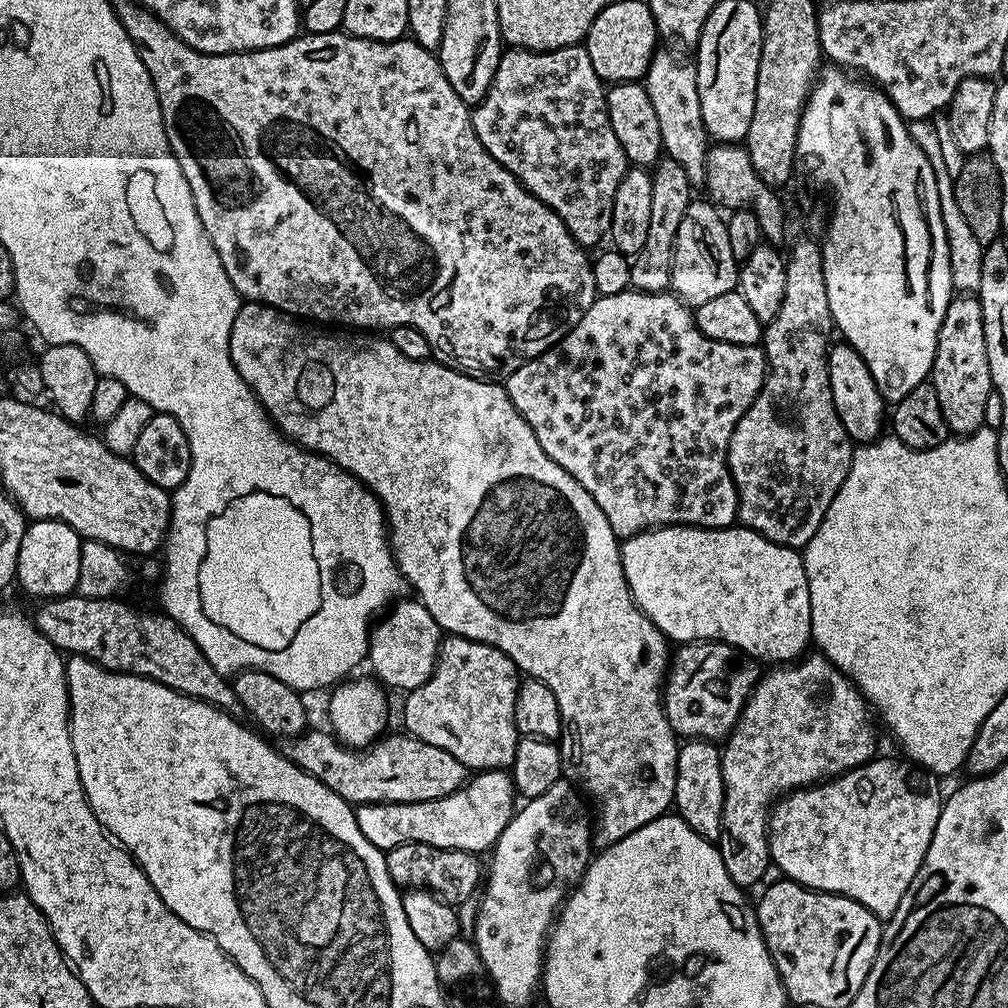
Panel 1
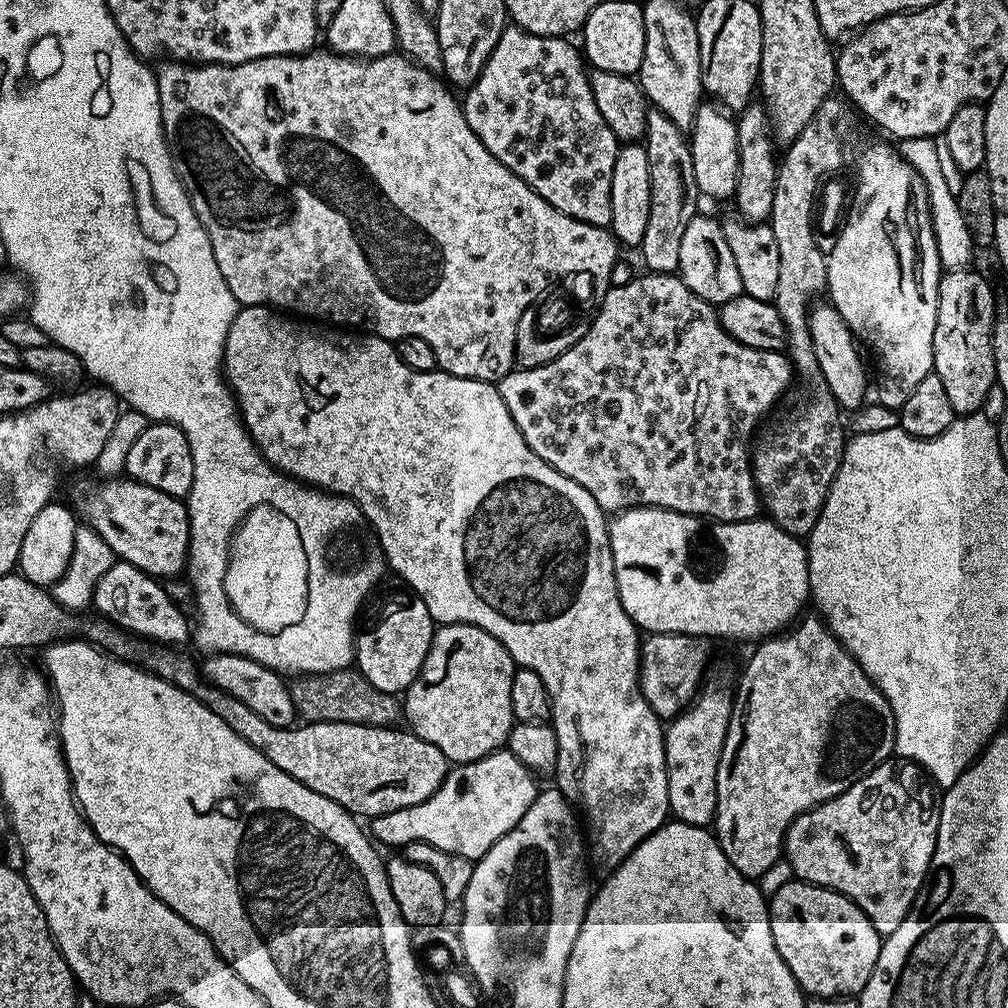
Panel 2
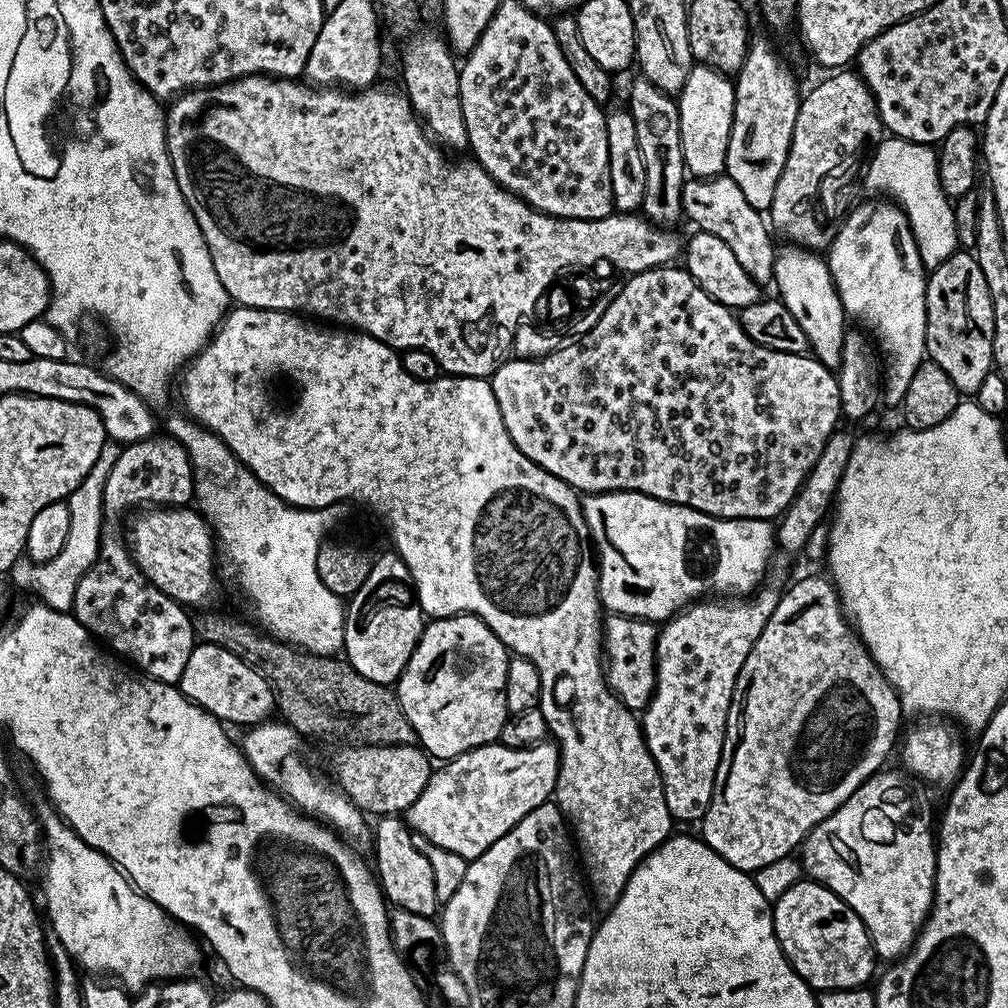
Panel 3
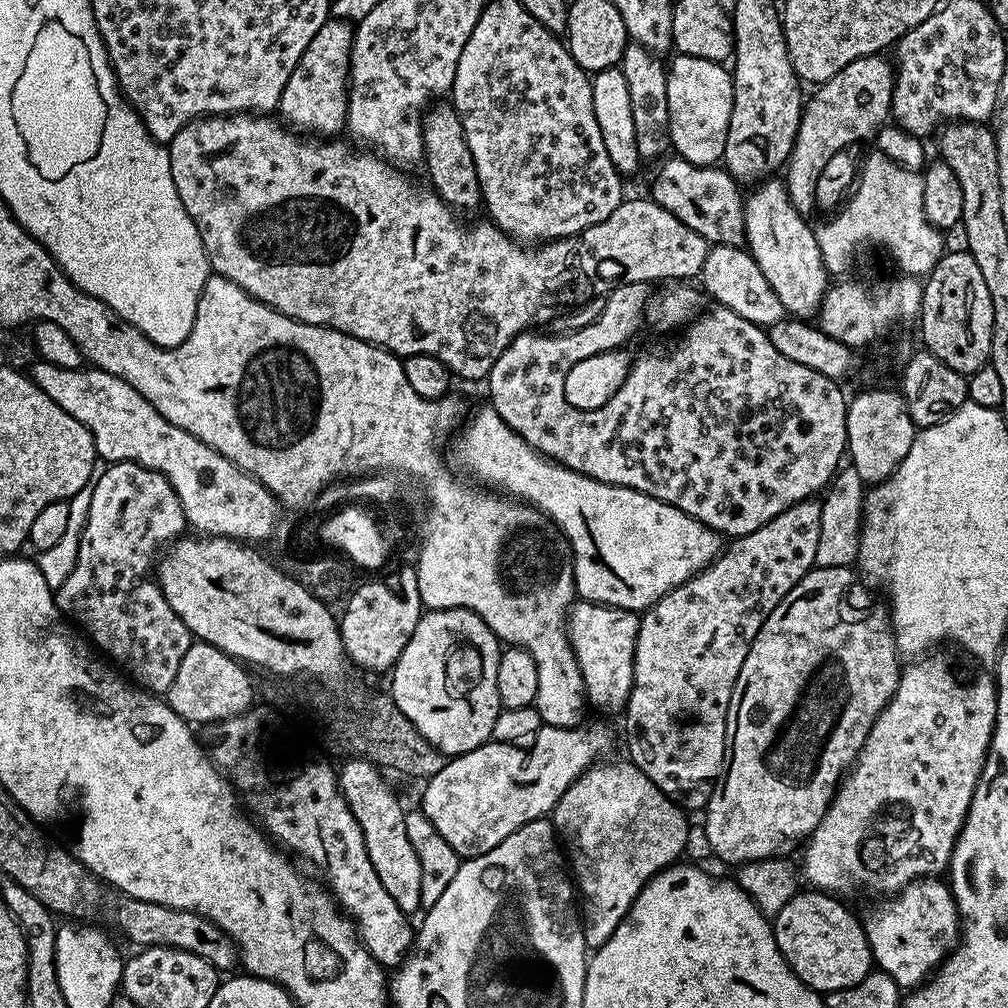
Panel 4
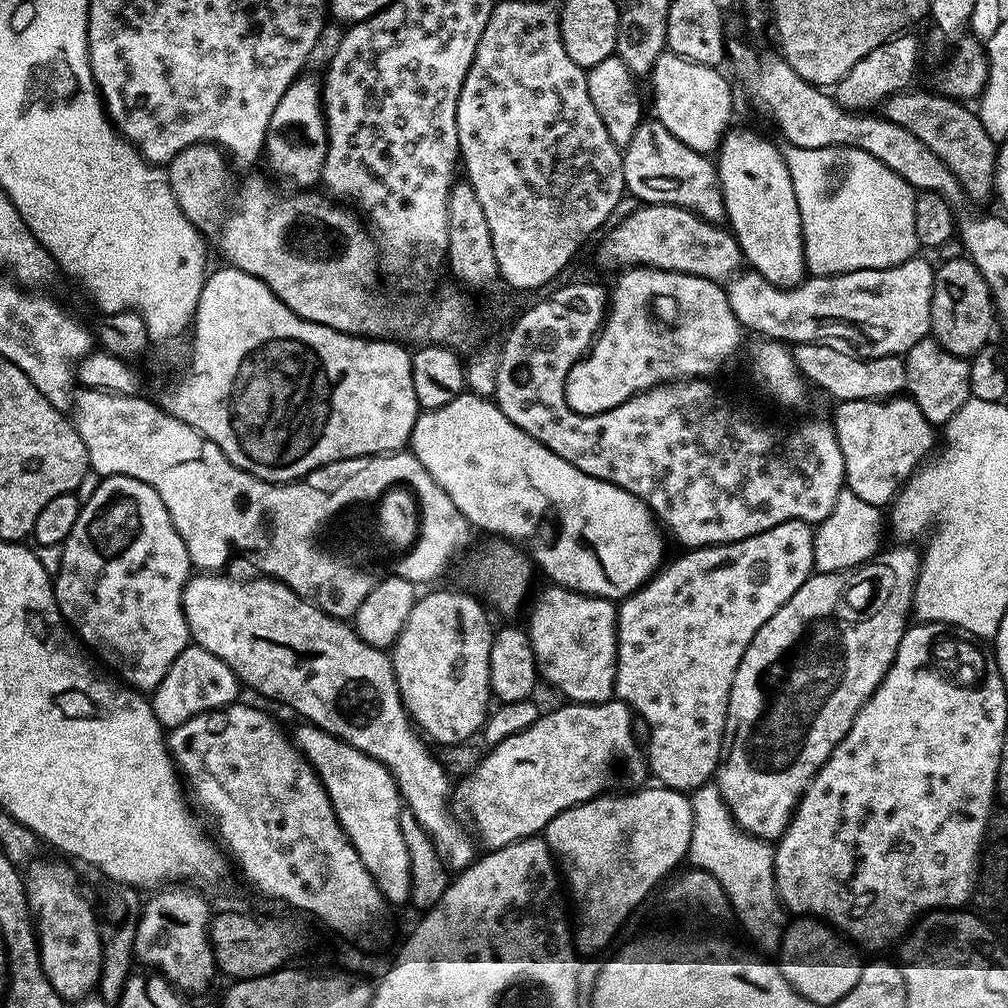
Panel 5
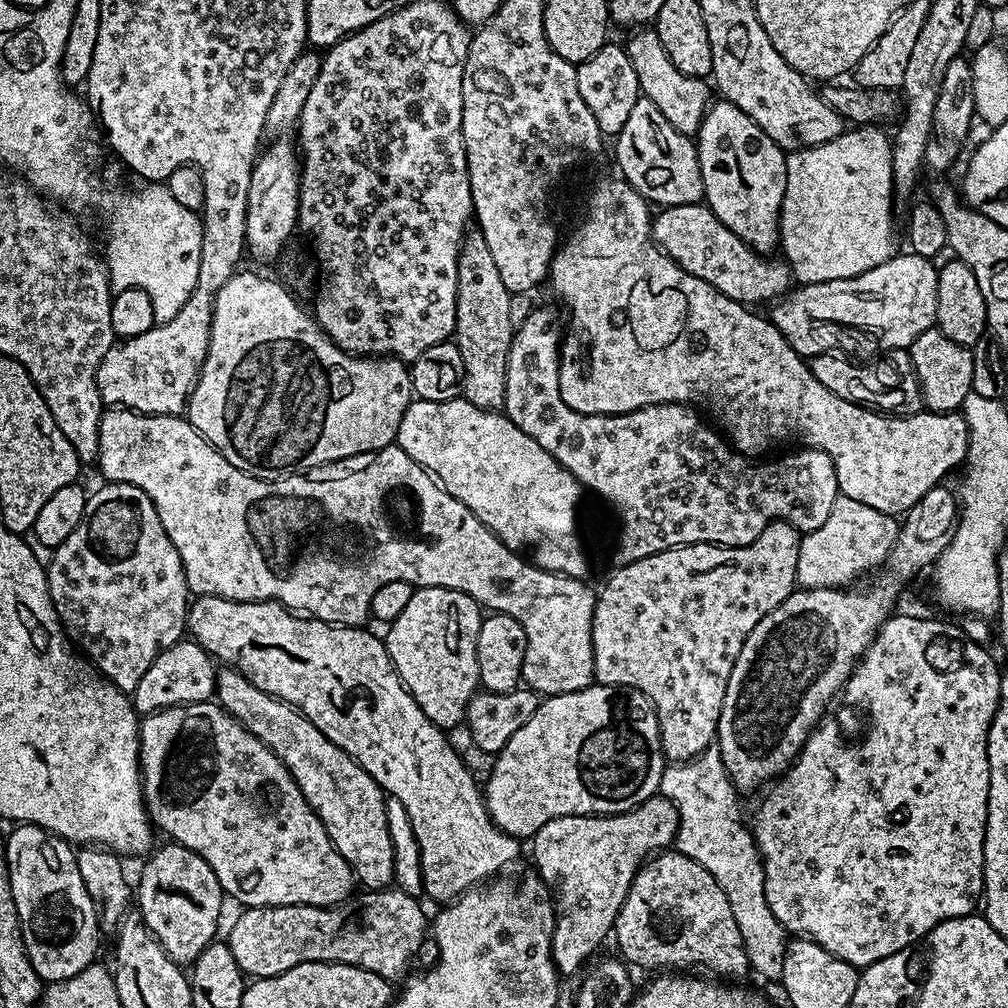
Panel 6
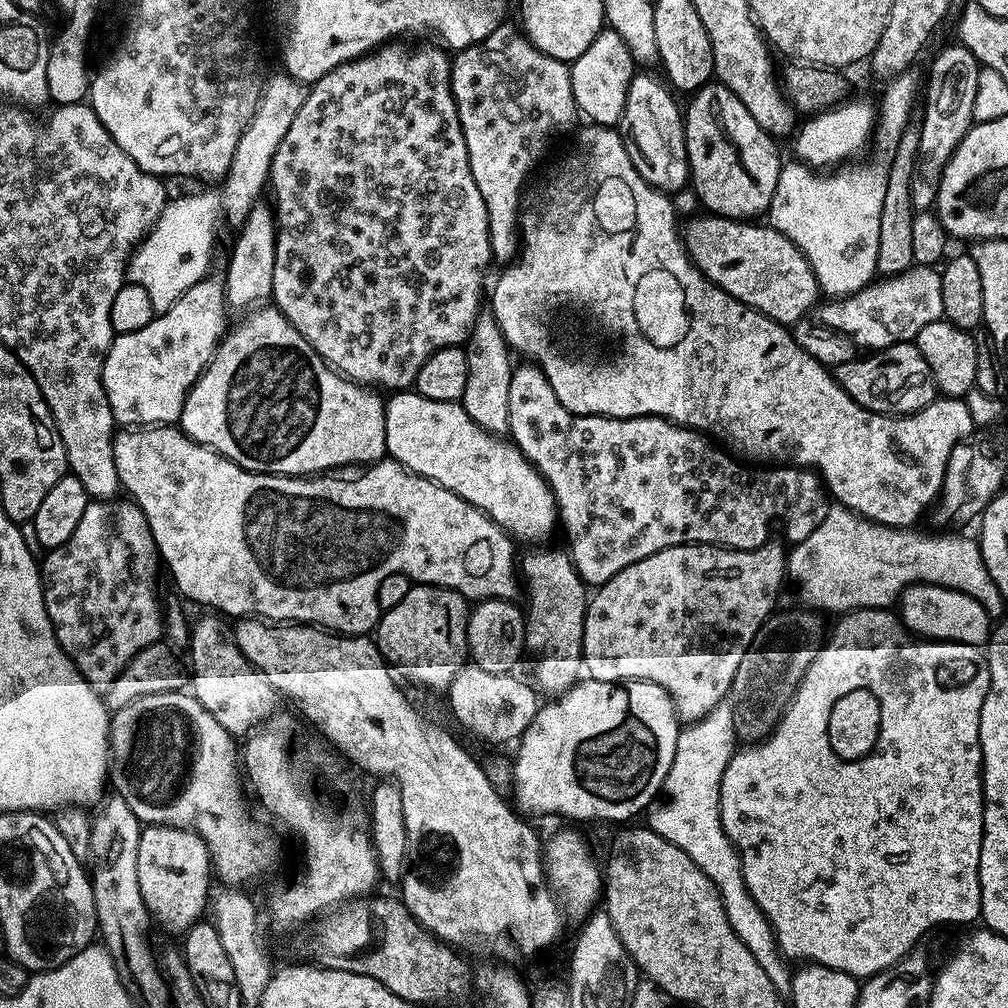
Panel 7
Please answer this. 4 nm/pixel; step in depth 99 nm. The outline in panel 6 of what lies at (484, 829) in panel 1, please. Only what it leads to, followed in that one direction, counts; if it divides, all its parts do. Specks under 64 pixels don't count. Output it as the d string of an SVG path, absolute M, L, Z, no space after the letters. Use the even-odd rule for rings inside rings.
M593 682L588 688L582 689L581 692L558 694L541 699L537 703L534 714L530 714L530 722L526 722L526 726L522 726L522 730L517 730L514 738L510 738L510 742L506 742L506 746L497 755L494 770L482 788L484 804L488 807L488 813L492 821L506 835L517 838L531 838L536 835L538 829L546 826L546 822L550 822L559 816L613 816L615 812L629 812L630 809L636 808L642 802L649 800L651 796L657 795L665 767L666 757L660 737L660 723L656 717L656 708L650 702L650 698L646 694L642 694L642 690L637 688Z

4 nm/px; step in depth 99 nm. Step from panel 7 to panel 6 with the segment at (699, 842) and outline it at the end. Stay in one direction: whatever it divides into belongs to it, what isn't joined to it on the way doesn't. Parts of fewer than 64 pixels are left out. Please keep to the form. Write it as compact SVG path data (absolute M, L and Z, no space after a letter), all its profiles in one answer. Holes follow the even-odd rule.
M719 747L708 748L693 760L669 763L660 779L658 792L672 802L680 815L675 851L710 870L718 886L722 886L722 894L726 894L730 902L730 910L746 946L749 969L768 980L779 981L790 936L782 922L774 918L770 902L766 902L764 864L760 861L751 827L740 821L738 789L728 777Z

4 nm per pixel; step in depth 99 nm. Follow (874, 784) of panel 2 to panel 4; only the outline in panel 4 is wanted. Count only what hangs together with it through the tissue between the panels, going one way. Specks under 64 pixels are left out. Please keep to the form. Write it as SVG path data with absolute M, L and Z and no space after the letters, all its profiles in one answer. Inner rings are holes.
M921 878L901 888L885 904L880 904L867 917L863 917L864 933L872 951L875 967L890 974L902 990L911 990L924 983L930 973L943 961L946 953L955 948L960 938L960 911L956 909L956 898L943 879Z

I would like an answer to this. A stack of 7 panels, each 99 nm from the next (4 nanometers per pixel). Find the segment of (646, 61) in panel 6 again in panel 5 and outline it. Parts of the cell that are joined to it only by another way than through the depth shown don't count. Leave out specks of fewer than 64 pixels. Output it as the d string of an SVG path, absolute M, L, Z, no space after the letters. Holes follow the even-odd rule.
M663 51L654 66L650 83L652 83L652 104L656 107L655 119L659 120L682 146L690 146L690 150L712 154L720 147L720 141L724 138L724 133L728 131L732 120L732 88L728 85L726 77L720 73L719 67L711 64L699 64L683 60L678 54L670 51Z

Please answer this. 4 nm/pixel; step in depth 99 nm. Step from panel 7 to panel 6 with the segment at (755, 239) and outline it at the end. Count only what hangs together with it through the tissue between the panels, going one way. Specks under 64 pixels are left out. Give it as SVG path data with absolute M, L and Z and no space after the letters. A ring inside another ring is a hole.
M707 203L661 207L652 221L652 238L682 270L745 306L775 302L793 287L792 269L783 259L768 260L772 258L755 252L711 212Z

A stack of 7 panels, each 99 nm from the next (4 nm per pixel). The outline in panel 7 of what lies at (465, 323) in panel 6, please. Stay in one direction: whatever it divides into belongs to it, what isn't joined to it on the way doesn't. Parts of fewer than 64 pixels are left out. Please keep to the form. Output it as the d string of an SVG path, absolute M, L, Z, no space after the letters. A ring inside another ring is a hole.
M481 311L472 332L463 345L466 354L466 390L459 403L464 405L466 414L474 418L482 430L493 434L507 433L510 422L510 378L514 367L513 353L510 351L498 322L491 311Z

